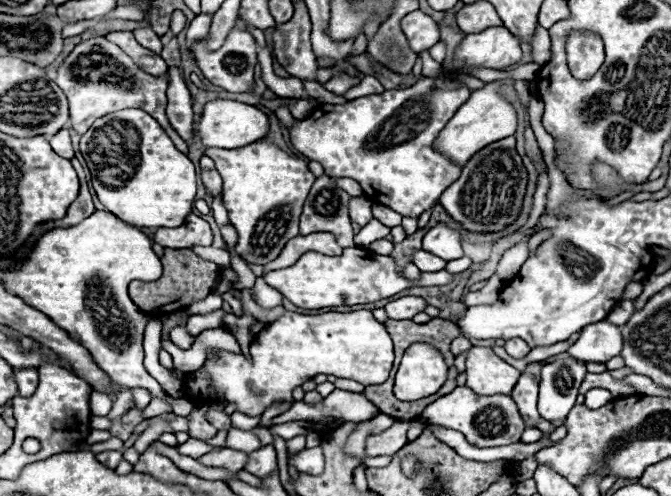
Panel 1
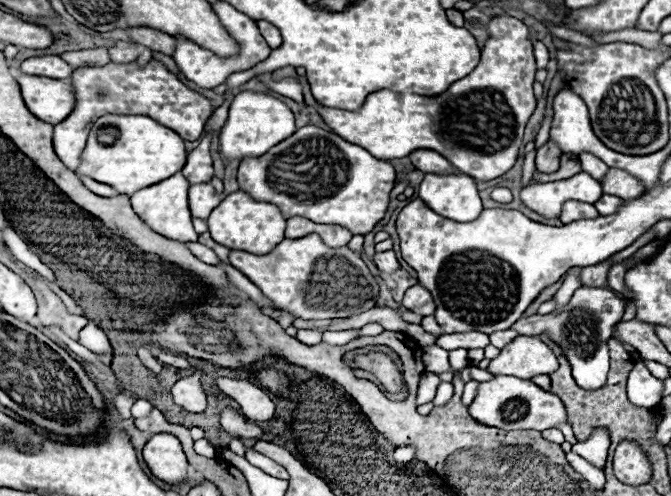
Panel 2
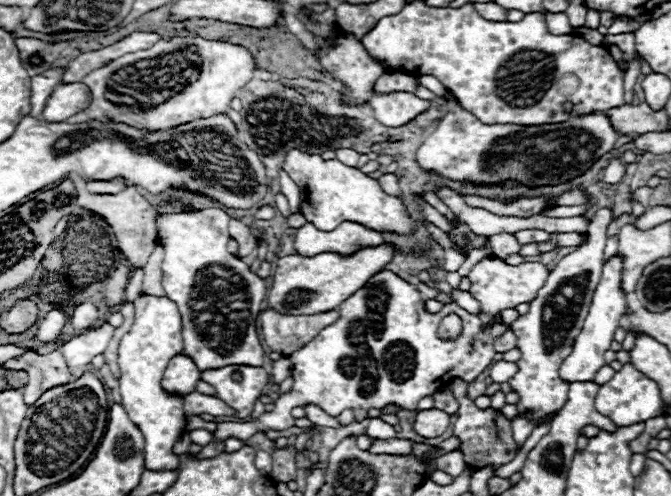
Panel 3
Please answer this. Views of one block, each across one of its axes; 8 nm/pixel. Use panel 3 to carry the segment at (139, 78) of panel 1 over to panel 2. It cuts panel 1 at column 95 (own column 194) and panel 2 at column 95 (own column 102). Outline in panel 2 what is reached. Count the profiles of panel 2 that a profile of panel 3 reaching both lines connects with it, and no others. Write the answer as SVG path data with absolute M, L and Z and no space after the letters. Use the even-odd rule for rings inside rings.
M150 60L146 66L138 66L138 62L128 62L128 64L106 64L106 66L80 66L72 72L72 76L68 78L68 82L74 88L74 110L60 122L54 126L54 150L58 154L58 158L70 168L76 170L80 166L80 156L90 132L90 126L96 118L104 116L104 114L142 114L142 116L150 116L152 120L168 126L170 130L174 130L182 140L198 140L202 136L202 128L206 124L206 120L210 118L214 106L212 100L190 90L186 84L180 82L180 78L170 72L162 62L158 60Z

